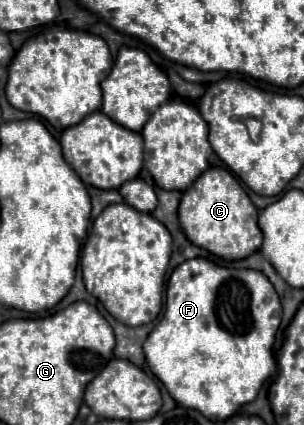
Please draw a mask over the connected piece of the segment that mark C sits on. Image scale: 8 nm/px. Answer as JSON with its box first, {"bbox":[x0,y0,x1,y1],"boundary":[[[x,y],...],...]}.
{"bbox":[178,168,262,262],"boundary":[[[208,168],[198,176],[198,180],[182,194],[178,216],[186,238],[194,246],[208,250],[226,262],[248,258],[262,244],[258,210],[240,186],[238,178],[224,168]]]}

